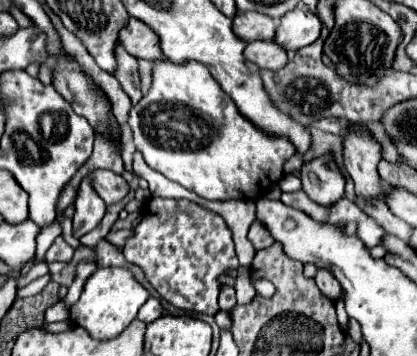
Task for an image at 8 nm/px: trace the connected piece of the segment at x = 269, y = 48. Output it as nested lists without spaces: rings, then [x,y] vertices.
[[[274,40],[248,42],[244,56],[248,60],[252,60],[254,64],[258,64],[260,68],[268,68],[268,70],[280,70],[288,62],[286,60],[286,50],[280,48]]]

